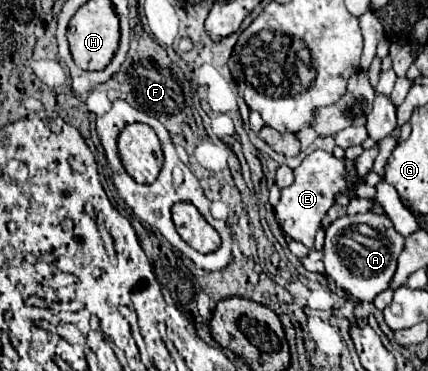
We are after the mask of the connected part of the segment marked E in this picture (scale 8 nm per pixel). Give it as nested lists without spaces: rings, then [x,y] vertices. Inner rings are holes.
[[[312,151],[304,157],[304,161],[294,169],[294,183],[286,189],[282,189],[282,197],[278,205],[274,207],[278,223],[282,231],[292,237],[294,241],[300,241],[308,249],[314,247],[314,235],[320,229],[322,217],[328,213],[328,209],[334,205],[334,195],[342,193],[346,189],[346,169],[344,161],[336,159],[334,155],[326,151]]]

